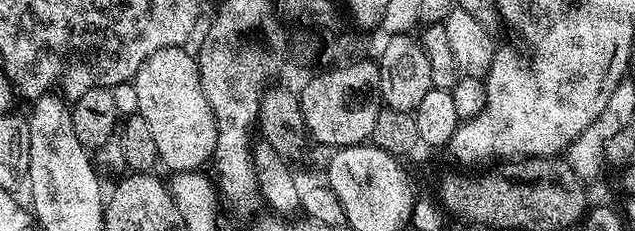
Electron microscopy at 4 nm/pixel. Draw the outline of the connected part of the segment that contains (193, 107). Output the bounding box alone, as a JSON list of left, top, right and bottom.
[134,46,217,172]

